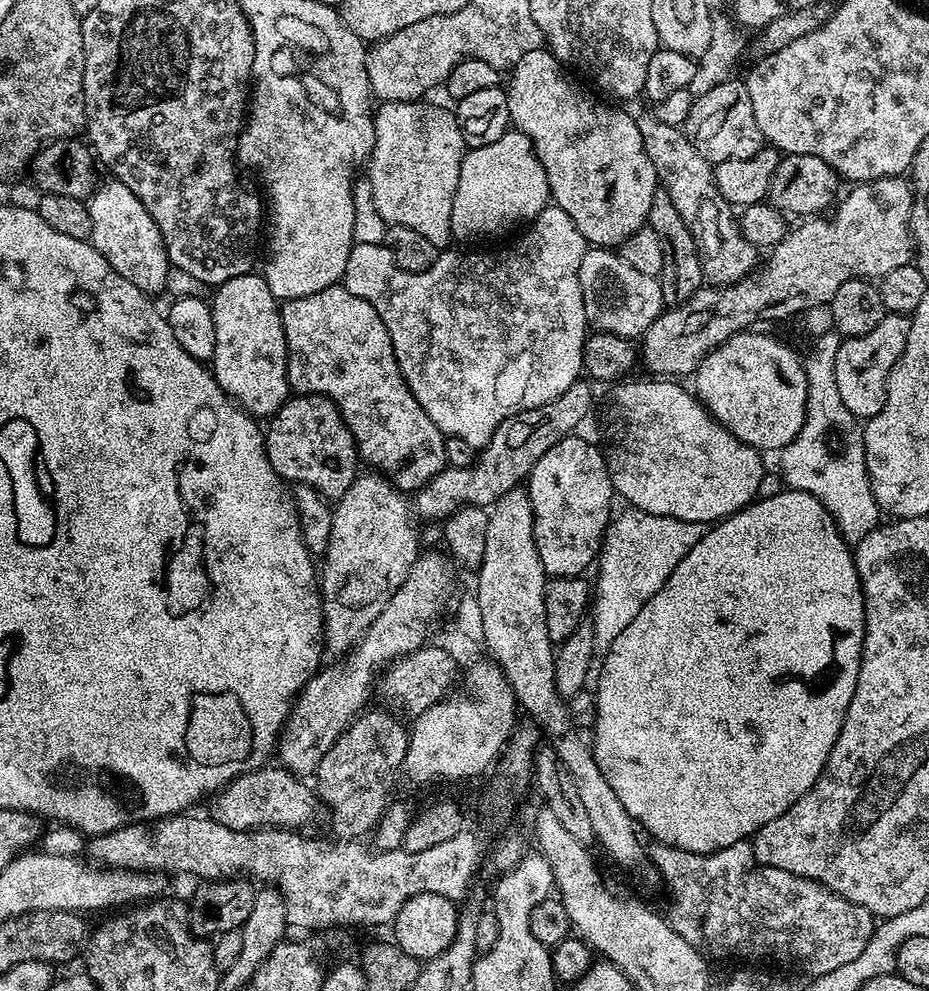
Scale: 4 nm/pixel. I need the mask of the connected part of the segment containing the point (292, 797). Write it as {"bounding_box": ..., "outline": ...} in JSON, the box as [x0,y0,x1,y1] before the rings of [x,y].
{"bounding_box":[207,766,317,832],"outline":[[[265,766],[241,772],[225,784],[207,801],[208,819],[239,832],[259,830],[265,826],[285,830],[303,829],[303,824],[310,823],[316,816],[317,793],[311,783],[305,782],[287,768],[275,767]]]}

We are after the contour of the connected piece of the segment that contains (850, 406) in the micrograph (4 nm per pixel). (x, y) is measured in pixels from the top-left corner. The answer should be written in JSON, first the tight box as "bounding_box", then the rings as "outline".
{"bounding_box":[834,314,911,418],"outline":[[[885,314],[882,322],[870,330],[870,334],[841,339],[834,362],[834,377],[837,378],[842,403],[852,417],[871,418],[880,413],[882,406],[886,406],[890,370],[906,350],[906,338],[911,325],[907,315]]]}

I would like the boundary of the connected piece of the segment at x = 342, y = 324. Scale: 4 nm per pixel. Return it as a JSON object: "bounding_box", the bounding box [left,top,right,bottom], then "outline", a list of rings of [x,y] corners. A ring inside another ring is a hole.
{"bounding_box":[280,286,446,494],"outline":[[[333,286],[326,290],[318,290],[318,294],[310,294],[306,298],[294,298],[293,300],[283,301],[280,314],[282,326],[285,328],[286,346],[288,347],[288,382],[291,391],[296,394],[320,396],[322,388],[330,390],[330,382],[326,378],[328,370],[330,370],[332,372],[332,392],[334,392],[332,401],[338,406],[338,410],[342,414],[350,434],[356,439],[356,451],[359,459],[363,463],[365,460],[366,463],[373,464],[371,466],[373,469],[378,470],[381,476],[387,477],[393,487],[399,488],[405,494],[415,494],[424,488],[426,482],[430,478],[434,478],[446,466],[446,450],[444,449],[446,437],[444,433],[438,430],[438,426],[434,426],[430,414],[426,414],[426,410],[422,410],[418,398],[414,398],[414,394],[408,389],[408,383],[404,380],[402,370],[396,361],[394,346],[390,342],[390,334],[386,330],[382,318],[378,318],[378,310],[374,310],[374,306],[370,306],[370,302],[358,298],[358,294],[350,294],[350,290],[346,290],[343,286]]]}

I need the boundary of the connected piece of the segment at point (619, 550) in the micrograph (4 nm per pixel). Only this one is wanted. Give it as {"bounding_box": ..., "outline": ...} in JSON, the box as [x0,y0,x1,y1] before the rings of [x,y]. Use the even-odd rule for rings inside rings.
{"bounding_box":[590,507,705,654],"outline":[[[625,507],[620,517],[609,523],[598,553],[600,573],[594,580],[594,603],[590,608],[593,624],[595,651],[603,654],[609,646],[638,618],[638,610],[662,590],[662,586],[674,574],[674,566],[690,554],[690,550],[704,535],[705,525],[686,522],[669,516],[643,512],[641,508]]]}

